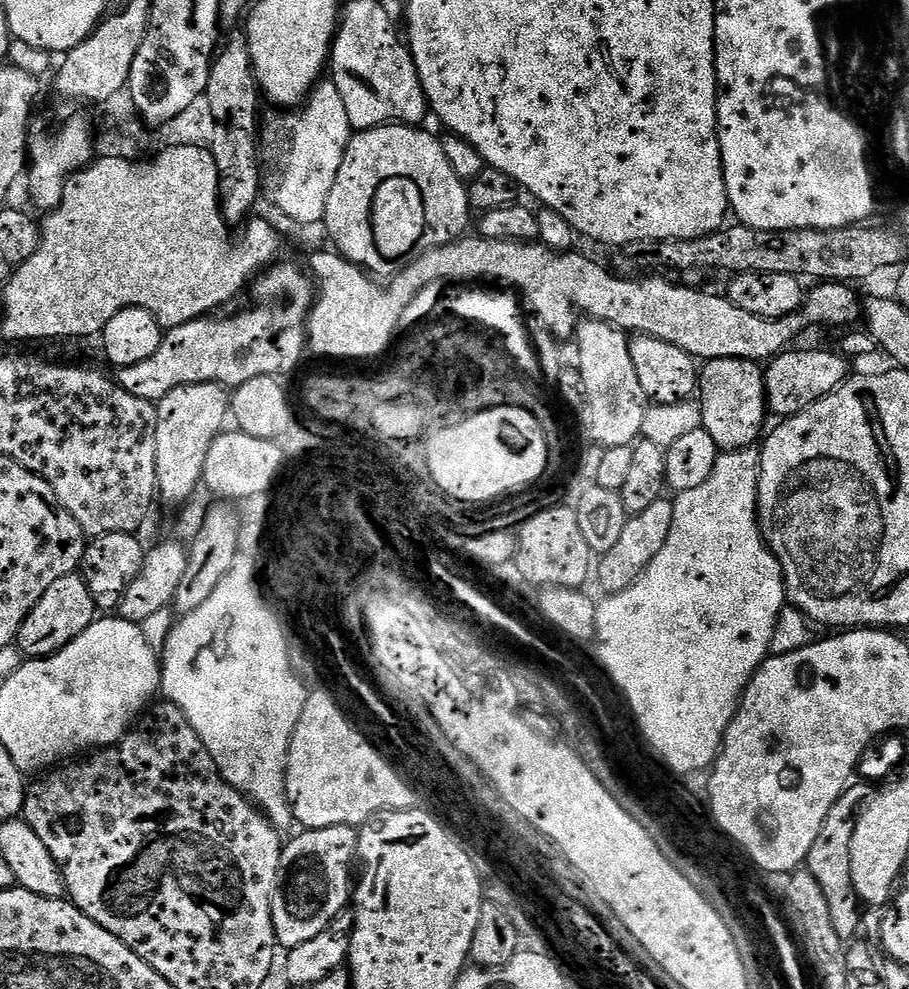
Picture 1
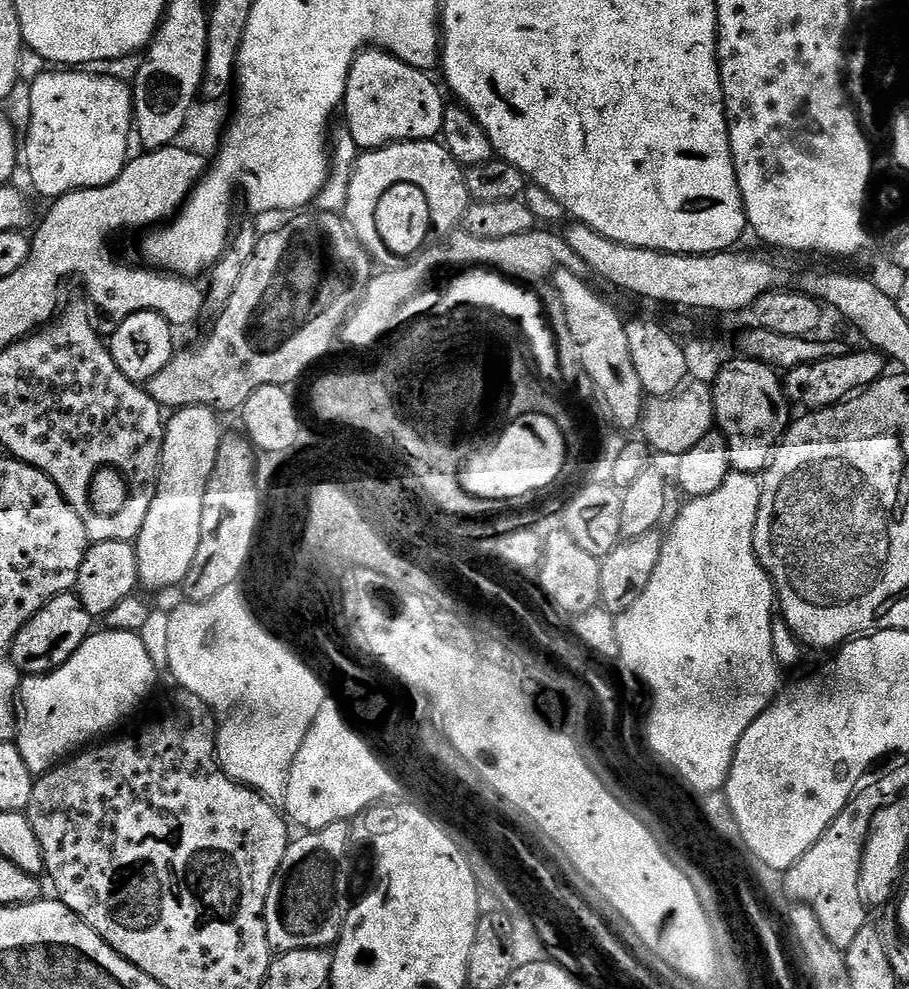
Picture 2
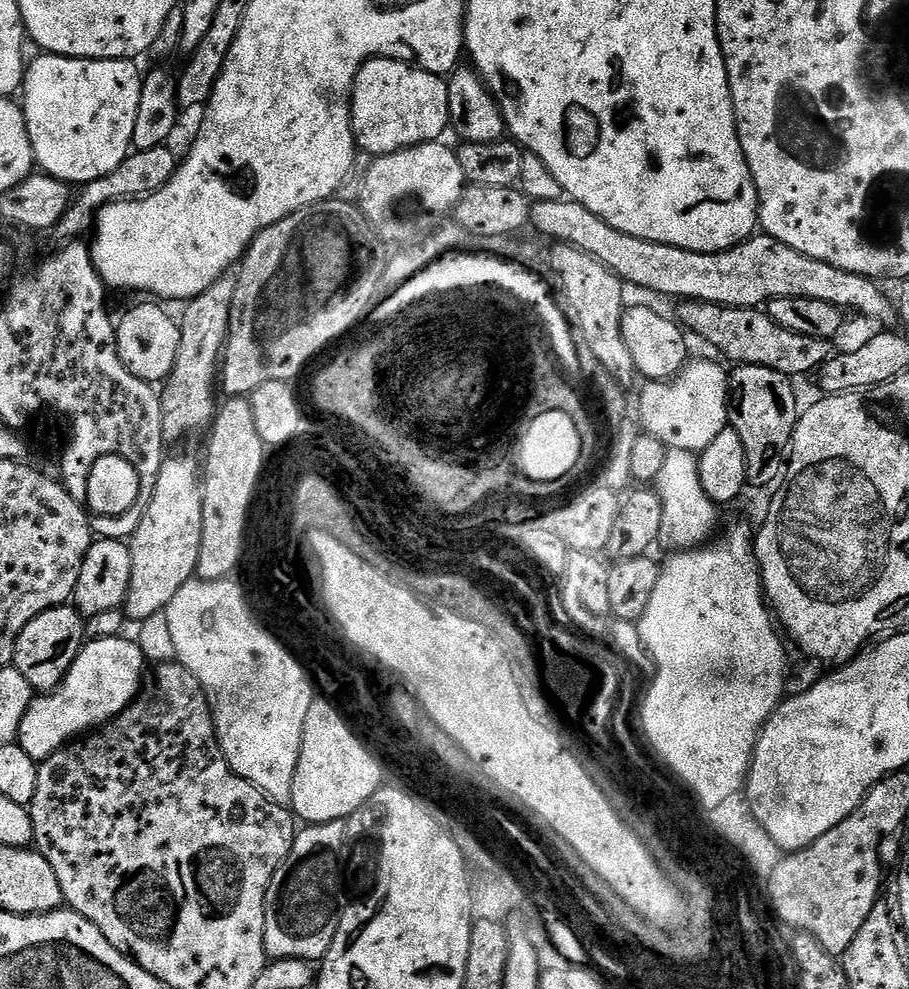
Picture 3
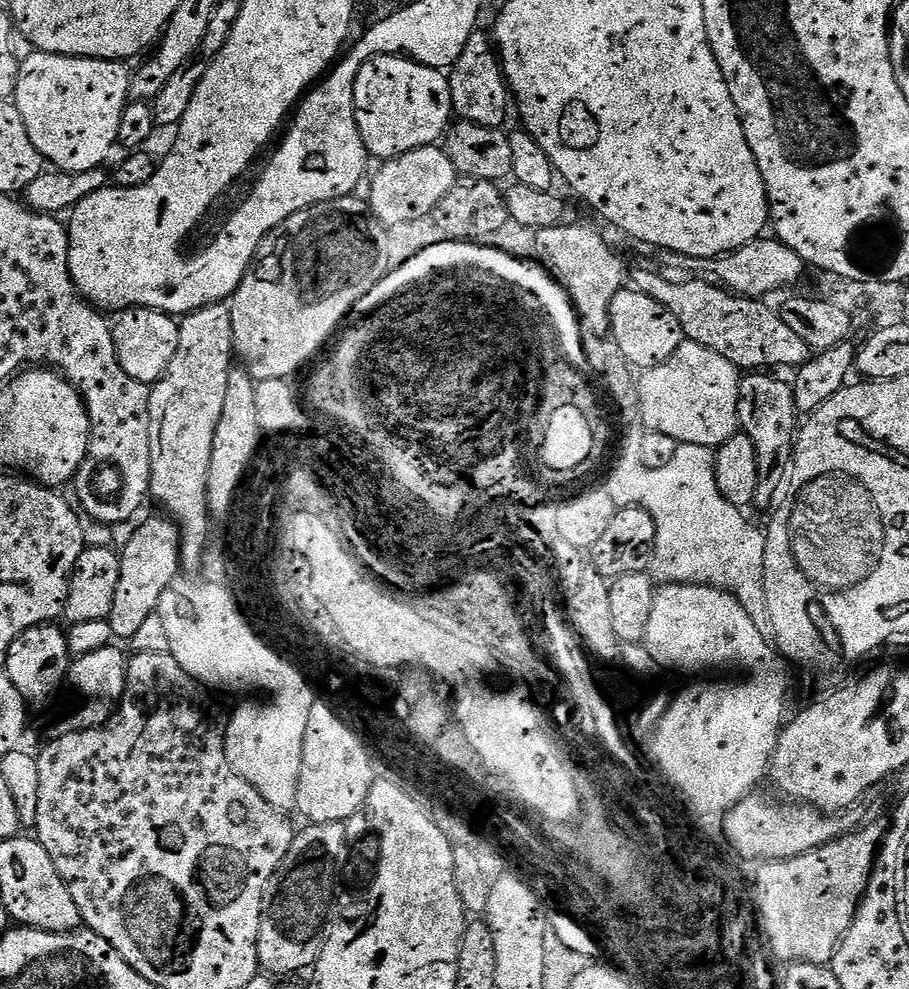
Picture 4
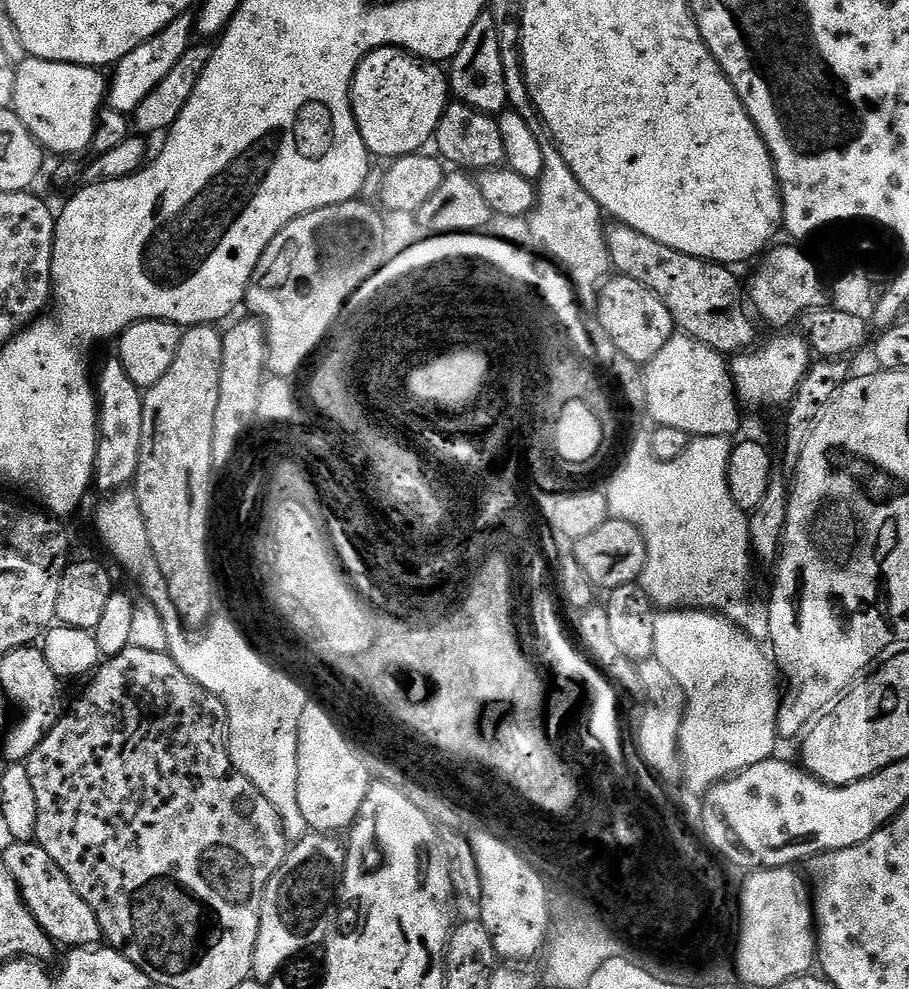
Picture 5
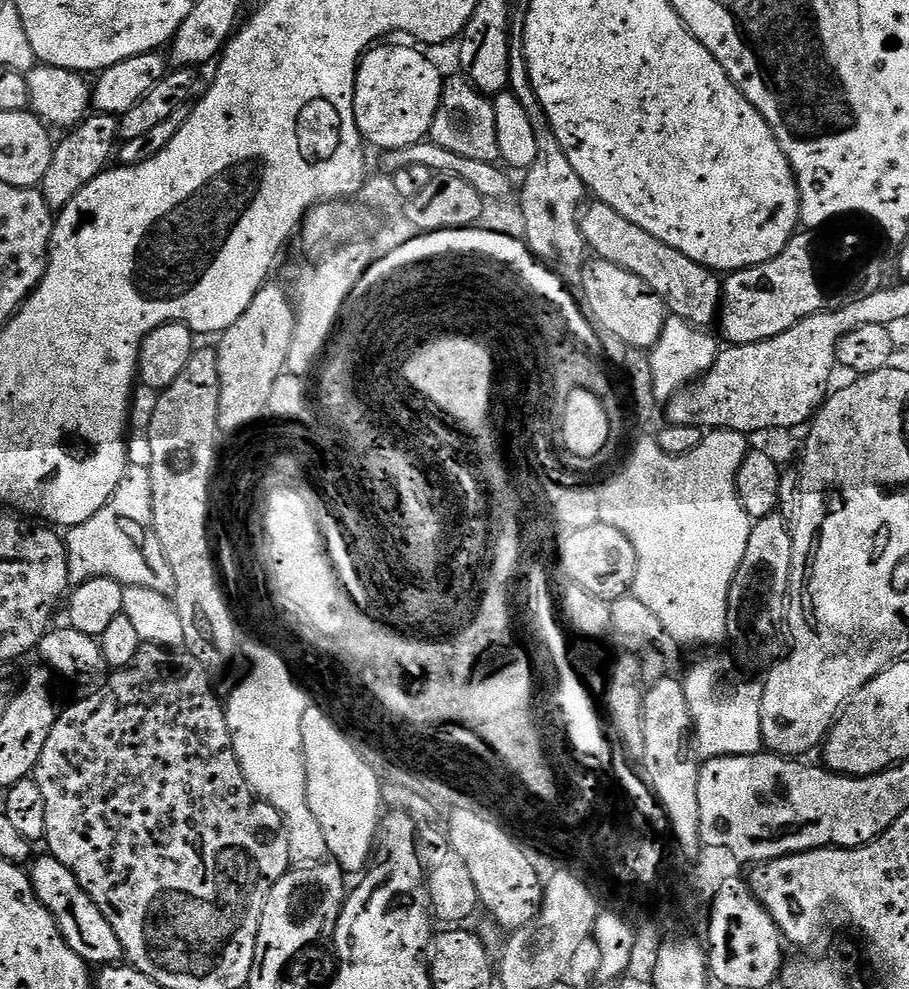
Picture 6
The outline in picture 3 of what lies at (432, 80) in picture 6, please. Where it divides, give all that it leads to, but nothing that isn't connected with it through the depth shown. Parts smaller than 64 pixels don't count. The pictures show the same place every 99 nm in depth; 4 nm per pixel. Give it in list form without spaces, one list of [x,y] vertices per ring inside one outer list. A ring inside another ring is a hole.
[[[367,60],[358,70],[352,87],[352,133],[357,149],[375,158],[439,141],[443,137],[440,135],[450,128],[447,90],[445,77],[423,72],[401,60]]]

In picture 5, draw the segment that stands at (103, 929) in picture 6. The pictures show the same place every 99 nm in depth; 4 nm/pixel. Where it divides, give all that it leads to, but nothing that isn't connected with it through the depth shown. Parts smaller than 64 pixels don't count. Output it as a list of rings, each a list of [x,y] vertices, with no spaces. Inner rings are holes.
[[[12,842],[9,845],[2,856],[2,862],[10,870],[38,926],[42,926],[42,930],[46,930],[57,945],[65,944],[65,949],[97,947],[104,940],[104,932],[100,929],[98,918],[94,910],[86,906],[82,894],[78,894],[78,890],[70,886],[70,878],[62,874],[58,862],[54,862],[50,854],[46,854],[46,850],[42,850],[42,846],[38,843]]]

